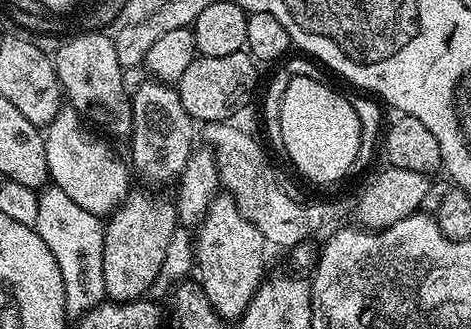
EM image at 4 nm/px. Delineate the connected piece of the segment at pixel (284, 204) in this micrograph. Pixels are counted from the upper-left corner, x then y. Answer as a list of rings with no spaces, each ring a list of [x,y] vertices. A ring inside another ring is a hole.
[[[210,121],[204,126],[204,129],[204,144],[217,154],[217,171],[221,176],[221,189],[235,199],[239,211],[251,223],[255,223],[255,227],[259,227],[263,239],[270,246],[278,245],[279,248],[286,249],[286,251],[292,250],[294,247],[308,242],[310,240],[308,237],[319,232],[324,225],[331,224],[340,215],[341,209],[337,205],[328,205],[325,201],[313,201],[308,205],[307,202],[296,201],[291,194],[284,193],[280,183],[265,170],[265,153],[261,150],[260,143],[251,134],[236,129],[229,121]]]

